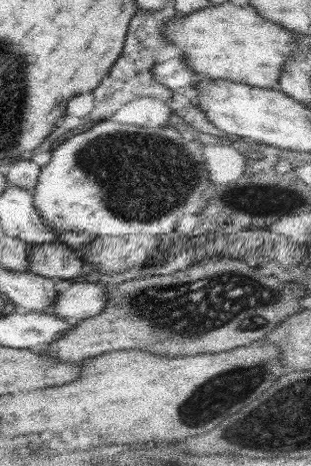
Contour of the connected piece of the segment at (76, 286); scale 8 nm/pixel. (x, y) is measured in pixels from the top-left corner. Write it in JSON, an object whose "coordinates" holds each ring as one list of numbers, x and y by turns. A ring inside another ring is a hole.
{"coordinates":[[88,282,66,284,56,301,43,312,71,322,82,321,99,314,108,297,108,288]]}

